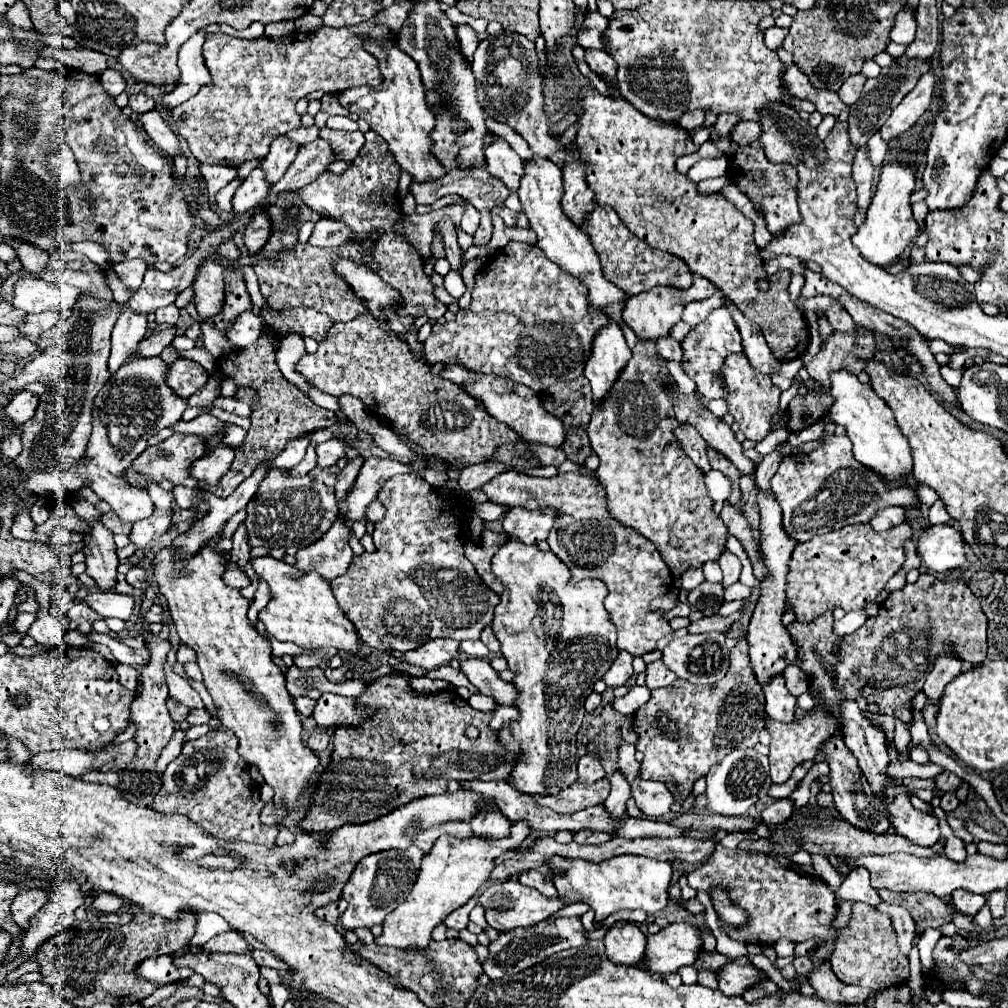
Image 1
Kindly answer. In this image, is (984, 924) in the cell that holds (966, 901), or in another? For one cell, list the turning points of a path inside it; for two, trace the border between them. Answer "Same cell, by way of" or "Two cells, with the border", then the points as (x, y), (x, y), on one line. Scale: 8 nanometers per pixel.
Two cells, with the border (973, 917), (976, 916), (976, 914), (984, 906), (984, 895)

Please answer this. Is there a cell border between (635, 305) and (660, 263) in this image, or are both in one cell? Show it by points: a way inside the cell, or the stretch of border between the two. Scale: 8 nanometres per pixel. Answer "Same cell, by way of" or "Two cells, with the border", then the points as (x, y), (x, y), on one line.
Two cells, with the border (627, 297), (640, 294), (640, 292), (645, 292), (646, 290), (651, 290), (656, 286), (671, 286), (674, 288), (686, 289), (692, 285), (693, 275)

